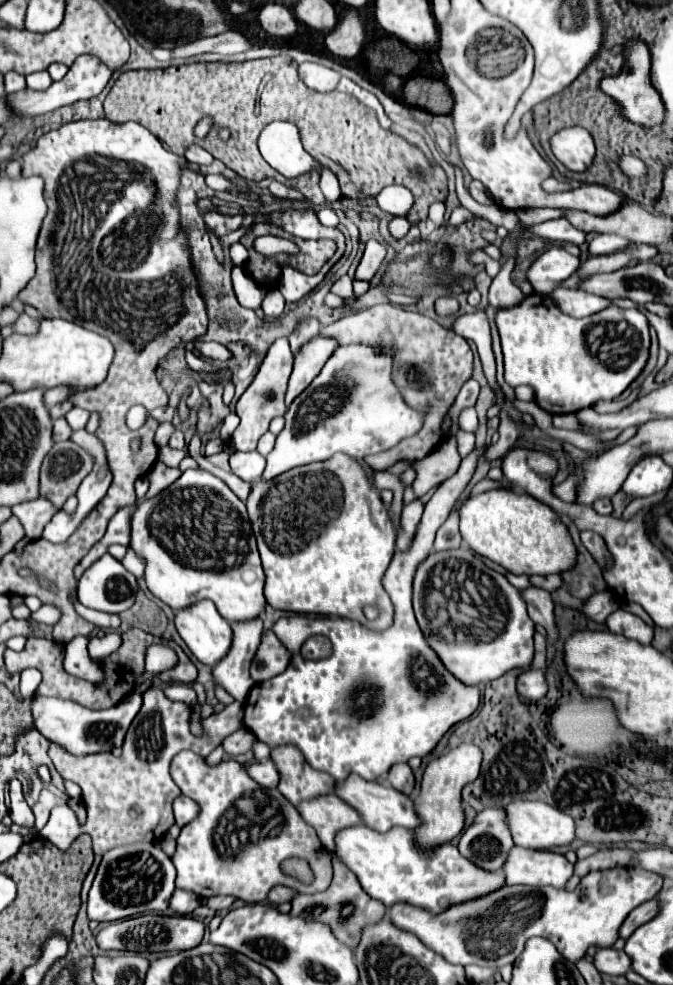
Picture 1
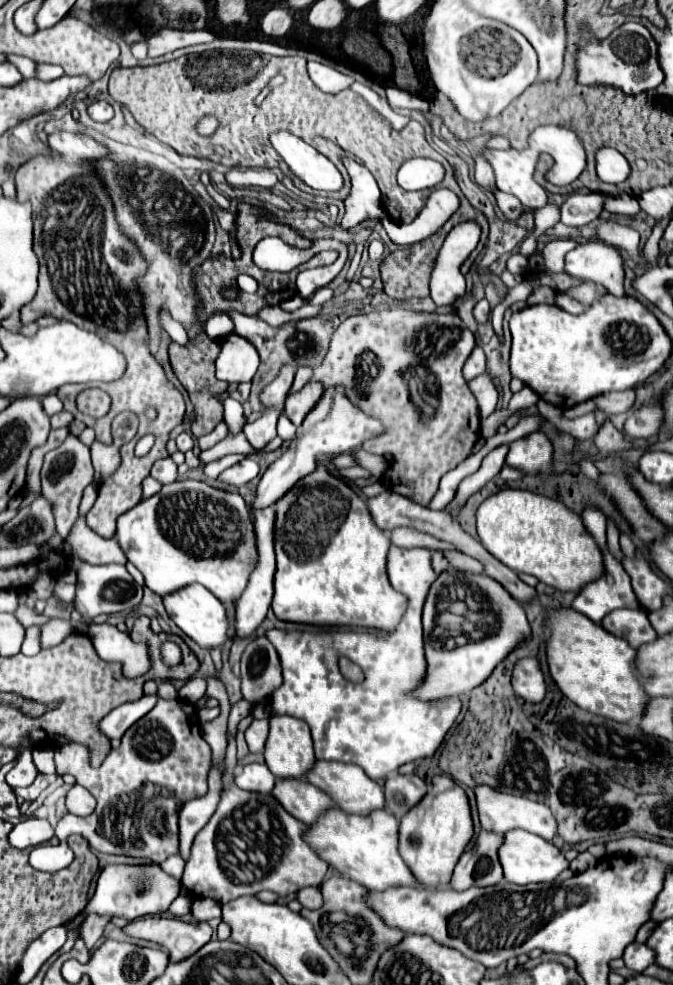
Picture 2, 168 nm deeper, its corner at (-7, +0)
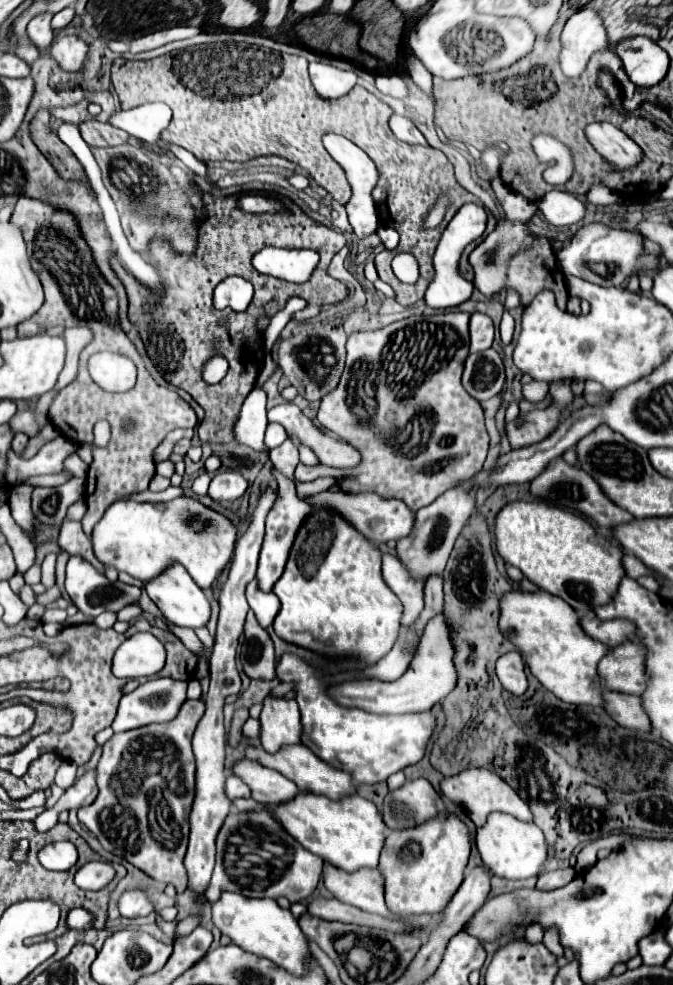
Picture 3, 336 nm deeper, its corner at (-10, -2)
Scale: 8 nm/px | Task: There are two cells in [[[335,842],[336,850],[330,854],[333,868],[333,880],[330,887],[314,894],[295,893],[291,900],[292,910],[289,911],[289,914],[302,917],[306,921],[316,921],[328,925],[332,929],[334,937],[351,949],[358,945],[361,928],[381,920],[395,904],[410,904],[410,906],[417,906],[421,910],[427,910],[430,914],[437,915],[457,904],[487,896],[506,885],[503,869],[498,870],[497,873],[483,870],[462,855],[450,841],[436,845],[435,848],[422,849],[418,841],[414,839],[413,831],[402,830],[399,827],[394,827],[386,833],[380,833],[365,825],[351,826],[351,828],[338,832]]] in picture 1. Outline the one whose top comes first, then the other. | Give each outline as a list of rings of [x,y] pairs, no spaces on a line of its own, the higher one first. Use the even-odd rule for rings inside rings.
[[[365,825],[351,826],[351,828],[338,832],[335,842],[335,854],[338,855],[340,861],[356,874],[364,892],[382,902],[387,911],[391,910],[391,906],[395,904],[405,903],[420,907],[421,910],[427,910],[433,915],[442,914],[452,906],[482,898],[506,885],[503,869],[498,870],[497,873],[483,870],[462,855],[450,841],[436,845],[435,848],[422,849],[418,841],[414,839],[413,831],[402,830],[399,827],[394,827],[386,833],[380,833]]]
[[[335,852],[330,855],[333,868],[333,880],[330,887],[314,894],[295,893],[291,900],[292,910],[289,911],[289,914],[302,917],[306,921],[316,921],[328,925],[339,942],[343,942],[353,949],[360,940],[361,928],[378,922],[385,914],[388,914],[388,911],[382,902],[364,892],[358,878],[356,878],[356,874],[350,868],[347,868],[344,862],[340,861]]]

